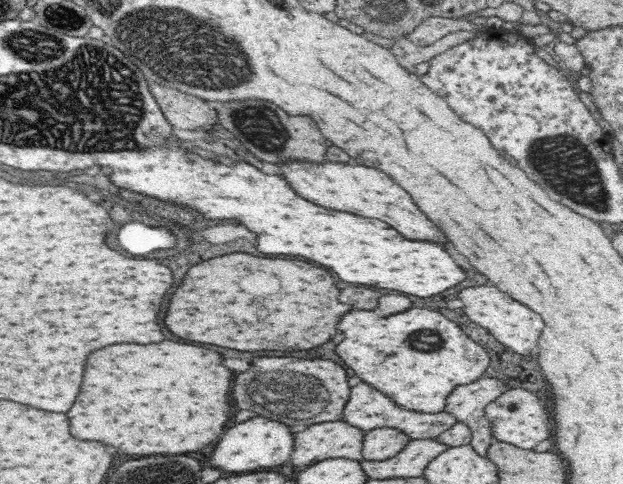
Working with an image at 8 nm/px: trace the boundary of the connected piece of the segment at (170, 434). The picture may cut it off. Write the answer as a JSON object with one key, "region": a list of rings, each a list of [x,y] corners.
{"region":[[[165,340],[161,344],[151,344],[151,346],[145,346],[145,344],[113,344],[113,346],[105,348],[105,350],[97,350],[87,360],[81,394],[77,396],[73,408],[67,412],[69,420],[71,420],[71,434],[77,436],[79,440],[99,440],[99,442],[115,446],[123,454],[139,454],[139,456],[177,454],[177,452],[187,450],[187,448],[197,448],[199,444],[205,444],[205,442],[213,440],[217,434],[223,434],[233,424],[229,420],[231,418],[229,390],[231,390],[233,372],[229,368],[225,368],[221,362],[223,362],[221,354],[217,354],[217,352],[213,352],[209,348],[201,348],[201,346],[193,346],[193,344],[181,344],[181,342],[173,342],[173,340]]]}

